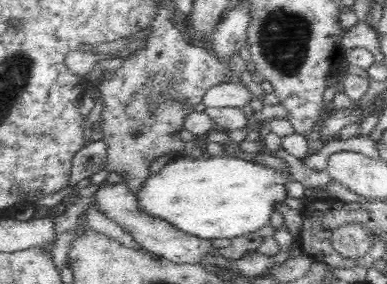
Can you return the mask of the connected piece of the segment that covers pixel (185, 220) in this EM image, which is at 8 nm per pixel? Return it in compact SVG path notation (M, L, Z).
M203 153L199 158L176 155L168 164L146 180L142 191L133 193L139 199L141 210L149 216L160 217L175 228L194 237L206 239L234 239L251 234L277 221L277 205L289 196L285 184L291 182L287 174L262 164L254 164L238 157L214 157Z

